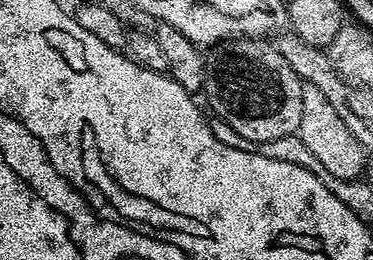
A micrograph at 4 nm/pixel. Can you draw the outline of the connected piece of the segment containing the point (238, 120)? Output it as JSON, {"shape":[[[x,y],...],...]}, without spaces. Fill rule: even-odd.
{"shape":[[[242,37],[233,45],[236,46],[232,53],[216,53],[207,58],[203,92],[208,93],[209,107],[244,143],[282,139],[282,135],[295,134],[302,123],[305,82],[300,80],[294,67],[282,59],[279,48],[271,40]]]}

